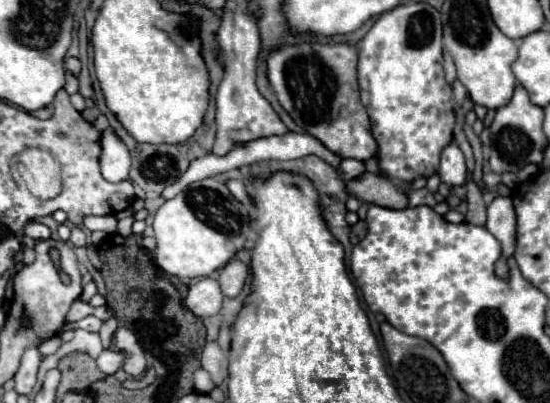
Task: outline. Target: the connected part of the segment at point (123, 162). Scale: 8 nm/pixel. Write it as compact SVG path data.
M107 128L101 136L99 166L101 166L101 174L105 180L109 180L109 182L127 180L131 156L129 156L125 144L113 134L111 128Z

